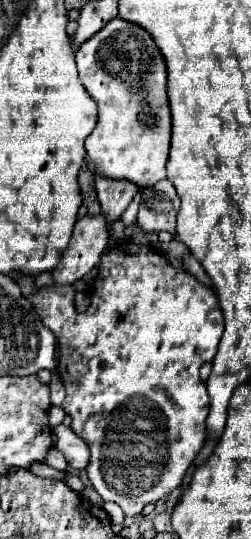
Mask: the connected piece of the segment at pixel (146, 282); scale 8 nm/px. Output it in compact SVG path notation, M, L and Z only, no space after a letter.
M122 241L116 247L108 249L106 255L100 261L98 273L88 289L88 297L90 297L90 305L84 313L78 313L74 309L74 287L66 285L66 287L52 287L52 289L42 289L38 293L34 293L34 281L30 277L16 277L16 283L22 287L22 293L34 301L38 315L42 317L42 323L56 335L58 339L58 375L62 377L62 383L66 387L66 399L62 401L62 409L66 411L66 415L72 417L72 425L70 429L82 437L88 445L90 445L90 467L86 469L94 489L100 493L100 497L104 501L114 501L122 507L122 511L128 517L136 517L142 513L144 505L162 499L164 495L172 493L180 483L182 477L186 473L186 469L190 467L190 463L194 461L194 457L198 455L198 451L202 449L204 441L206 441L206 417L208 417L208 409L210 409L210 399L208 399L208 391L206 391L206 383L200 379L200 367L204 363L212 363L216 351L218 351L218 343L220 337L224 333L224 319L222 319L222 311L218 305L218 299L214 295L214 291L206 285L202 285L194 275L182 271L182 269L174 269L168 259L156 251L146 249L148 245L138 245L138 243L130 243L130 241Z

